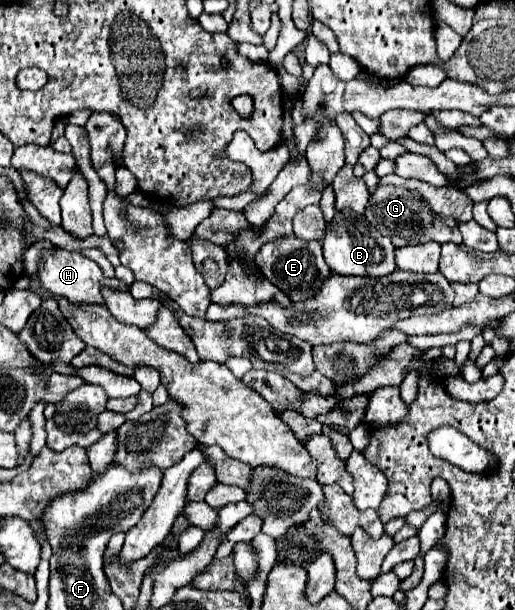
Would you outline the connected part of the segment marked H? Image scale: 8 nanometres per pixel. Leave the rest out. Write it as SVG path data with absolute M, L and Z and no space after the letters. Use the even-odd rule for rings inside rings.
M56 248L52 254L48 254L46 250L40 254L40 268L38 268L38 280L40 284L56 294L56 296L64 296L68 298L72 304L104 304L102 300L102 294L100 294L100 288L102 286L110 286L110 288L122 288L122 290L128 290L128 286L124 282L120 282L118 278L106 278L102 276L102 270L96 262L92 262L90 258L82 256L80 252L68 252L68 250L62 250L62 248Z

